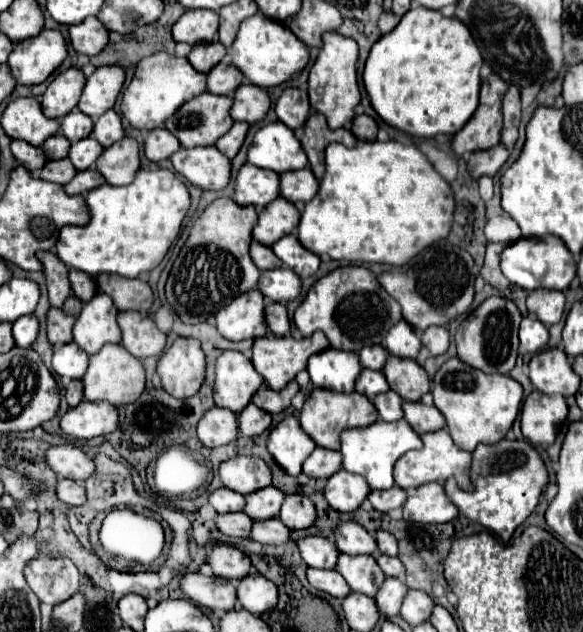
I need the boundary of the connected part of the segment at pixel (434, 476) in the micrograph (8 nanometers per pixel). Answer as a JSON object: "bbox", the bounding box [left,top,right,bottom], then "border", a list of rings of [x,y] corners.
{"bbox":[394,429,472,491],"border":[[[438,429],[434,433],[424,433],[422,441],[424,441],[422,449],[408,451],[396,461],[396,465],[394,465],[396,485],[410,491],[410,489],[416,489],[418,485],[424,485],[424,483],[430,483],[430,481],[444,483],[448,477],[454,477],[462,491],[470,491],[472,483],[468,479],[468,471],[470,471],[472,453],[468,453],[468,451],[460,449],[458,445],[454,445],[454,441],[452,441],[452,437],[448,435],[446,429]]]}

